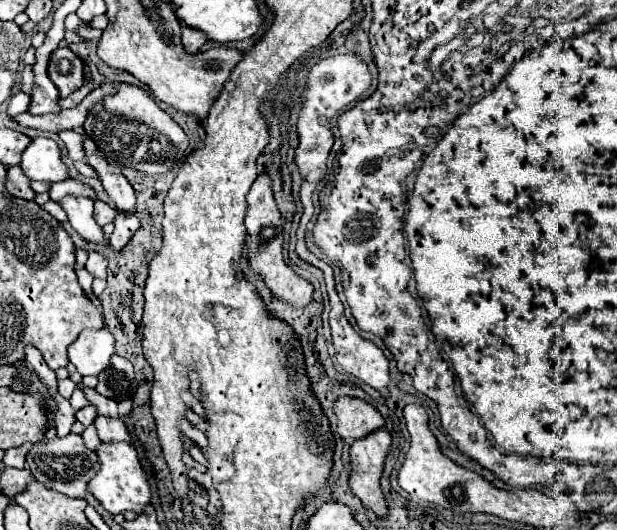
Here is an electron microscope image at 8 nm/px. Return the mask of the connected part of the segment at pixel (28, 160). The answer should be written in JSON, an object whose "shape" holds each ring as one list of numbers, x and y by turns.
{"shape":[[36,137,32,139,32,145,24,151,22,163,24,173,32,181,64,181,70,179,68,165,64,163,62,151,54,139,48,137]]}

